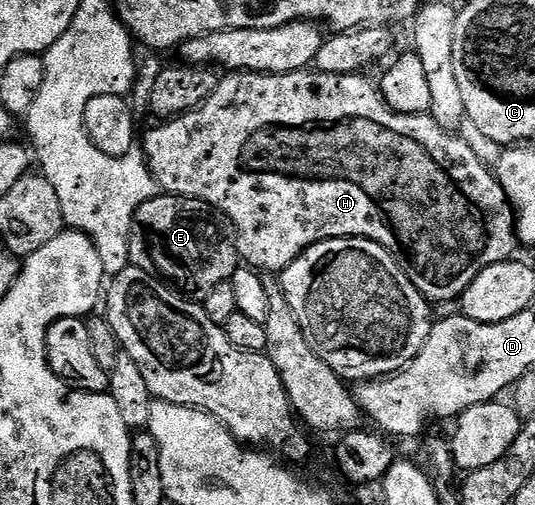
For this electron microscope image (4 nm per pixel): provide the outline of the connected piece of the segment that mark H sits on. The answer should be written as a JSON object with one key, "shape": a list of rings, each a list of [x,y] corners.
{"shape":[[[306,68],[296,70],[290,74],[252,74],[246,70],[240,72],[229,72],[218,81],[215,92],[211,92],[211,96],[202,106],[198,106],[195,110],[189,110],[185,114],[178,114],[168,120],[162,121],[160,124],[153,124],[149,131],[144,131],[143,142],[145,138],[145,146],[143,145],[143,153],[145,161],[149,164],[149,170],[153,173],[153,179],[157,181],[158,187],[166,194],[175,194],[178,198],[194,198],[200,202],[205,202],[208,206],[212,206],[221,211],[230,222],[233,223],[234,230],[237,231],[237,253],[240,261],[244,265],[258,272],[280,272],[286,270],[297,257],[307,248],[311,248],[315,244],[319,244],[323,240],[331,240],[332,238],[366,238],[375,244],[379,244],[383,248],[387,248],[387,252],[400,264],[402,272],[411,280],[411,284],[420,292],[423,297],[430,303],[436,304],[441,302],[451,302],[460,299],[461,293],[471,284],[471,280],[475,280],[475,276],[479,276],[479,272],[483,272],[483,268],[487,268],[496,262],[504,262],[512,259],[513,246],[515,247],[515,215],[513,207],[510,206],[503,188],[497,183],[496,173],[486,163],[481,162],[477,158],[475,152],[465,143],[461,136],[450,132],[446,127],[439,125],[435,119],[428,113],[424,114],[400,114],[394,110],[390,110],[381,100],[380,89],[376,85],[373,86],[367,79],[361,78],[360,73],[356,74],[328,74],[327,72],[318,72],[316,68]]]}

